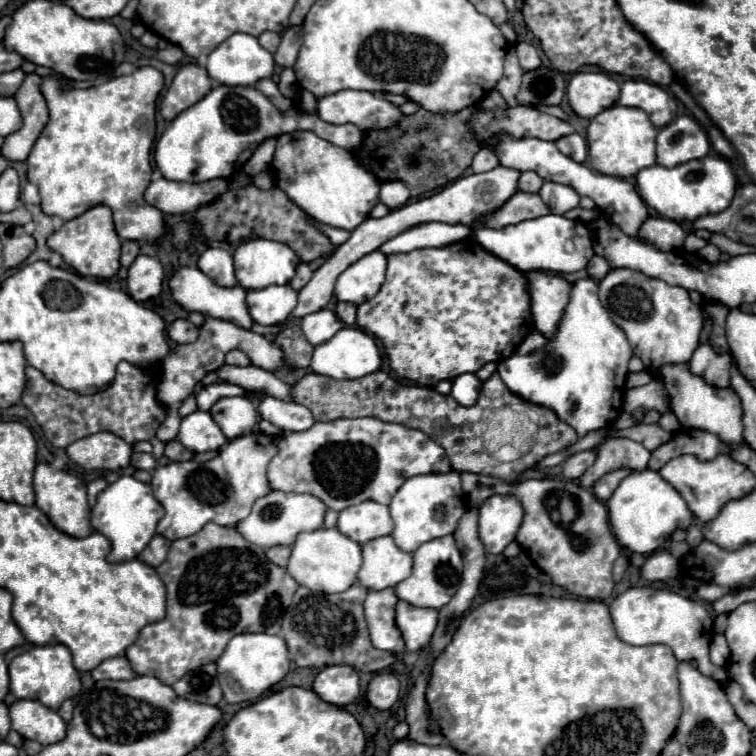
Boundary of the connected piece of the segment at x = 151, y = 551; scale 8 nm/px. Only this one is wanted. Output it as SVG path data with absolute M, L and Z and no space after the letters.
M155 536L155 538L147 544L147 548L139 554L139 558L141 558L143 562L147 562L149 566L155 566L155 568L157 568L157 566L165 560L167 550L169 550L169 540L165 540L163 536Z

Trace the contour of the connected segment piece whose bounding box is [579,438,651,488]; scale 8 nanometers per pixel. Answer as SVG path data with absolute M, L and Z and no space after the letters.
M609 438L603 444L599 444L599 456L595 464L581 476L579 484L583 488L591 488L603 474L617 470L617 468L629 468L629 470L645 470L649 462L651 452L629 438Z

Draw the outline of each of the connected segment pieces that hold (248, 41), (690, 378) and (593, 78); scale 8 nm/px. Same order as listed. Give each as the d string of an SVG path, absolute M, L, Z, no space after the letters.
M233 34L225 42L221 42L207 58L209 76L225 86L255 86L263 78L271 78L275 70L273 54L261 48L255 36L251 34Z
M675 364L675 366L661 366L657 370L659 378L665 382L667 392L671 396L671 410L685 428L699 428L705 432L713 432L719 436L721 442L733 446L733 444L745 444L743 442L743 428L741 428L741 400L731 388L715 388L709 386L703 378L693 376L687 368L687 364Z
M577 72L573 74L569 86L567 86L567 100L571 110L581 118L593 118L597 112L603 112L605 108L619 104L619 84L609 78L605 72Z

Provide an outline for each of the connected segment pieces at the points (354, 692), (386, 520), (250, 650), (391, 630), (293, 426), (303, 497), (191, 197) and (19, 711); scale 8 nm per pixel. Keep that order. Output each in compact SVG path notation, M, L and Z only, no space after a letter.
M325 666L313 682L313 690L333 706L353 704L359 694L359 674L351 666Z
M367 500L357 506L349 506L349 508L341 510L337 530L359 544L365 544L369 540L391 534L393 520L389 516L387 506Z
M237 634L231 638L227 644L225 652L217 660L217 680L221 684L223 696L229 704L237 702L247 702L255 700L261 694L265 694L273 684L285 678L289 672L291 660L289 660L289 650L285 646L285 640L281 636L271 636L271 634Z
M385 588L381 592L369 592L365 600L365 618L369 624L373 646L393 654L401 654L405 650L405 642L395 624L397 600L399 598L393 588Z
M265 396L261 400L259 414L261 418L269 420L283 432L303 432L315 424L311 412L303 404L285 402L285 400L271 398L271 396Z
M269 492L267 496L259 498L251 510L251 514L237 524L237 530L245 540L251 544L257 544L261 548L273 548L273 546L293 546L293 540L297 540L297 534L311 532L323 526L327 506L311 496L311 494L287 494L287 492Z
M167 178L153 180L145 190L145 202L163 214L187 214L225 194L229 182L225 178L209 182L173 182Z
M17 700L11 708L11 724L25 740L35 740L43 746L61 742L67 732L65 720L61 716L43 706L39 700Z

